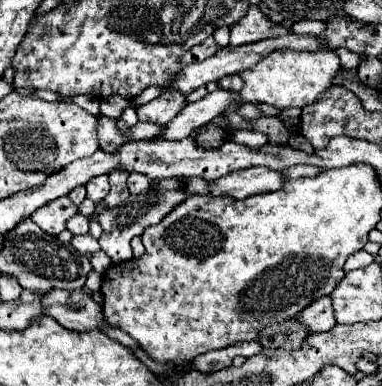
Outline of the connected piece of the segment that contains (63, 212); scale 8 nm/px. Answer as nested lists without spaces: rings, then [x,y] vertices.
[[[58,197],[50,201],[50,205],[44,205],[42,209],[34,211],[30,217],[42,231],[50,235],[58,235],[66,229],[66,221],[78,213],[78,207],[68,197]]]

